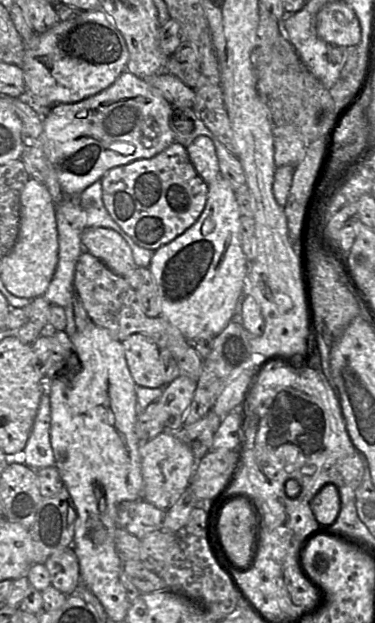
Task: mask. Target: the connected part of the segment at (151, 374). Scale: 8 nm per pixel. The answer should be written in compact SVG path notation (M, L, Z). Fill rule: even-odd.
M135 333L122 342L129 371L138 386L164 388L160 349L147 335Z

